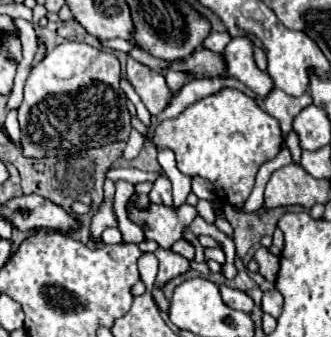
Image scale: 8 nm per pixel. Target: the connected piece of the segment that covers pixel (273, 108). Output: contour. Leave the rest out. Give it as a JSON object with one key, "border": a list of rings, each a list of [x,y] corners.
{"border":[[[272,88],[270,94],[262,100],[262,104],[264,104],[264,110],[280,122],[282,132],[288,134],[288,132],[292,130],[292,120],[294,120],[294,116],[296,116],[302,108],[306,108],[306,106],[312,104],[312,96],[310,96],[310,92],[306,92],[306,94],[300,96],[300,98],[292,98],[292,96],[288,96],[288,94],[284,94],[280,88]]]}

